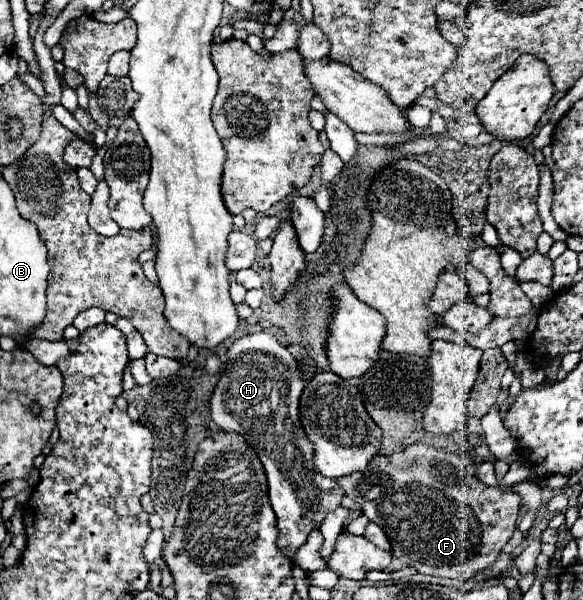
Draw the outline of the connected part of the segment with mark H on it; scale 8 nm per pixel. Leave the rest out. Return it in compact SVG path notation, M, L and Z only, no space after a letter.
M266 331L260 333L252 333L252 335L244 335L240 339L236 339L228 351L226 351L226 369L222 371L220 381L216 383L216 389L212 393L210 399L210 415L212 421L224 429L224 431L234 431L234 433L242 433L246 437L246 441L254 447L254 451L258 453L264 469L266 469L266 477L268 477L268 485L270 485L270 503L272 509L276 513L278 519L278 539L276 539L276 547L290 559L294 561L296 551L306 543L310 531L318 529L324 521L324 517L338 509L344 497L344 489L336 485L334 479L326 479L318 473L318 469L314 467L314 447L306 437L306 431L300 423L300 415L298 415L298 407L300 407L300 395L304 391L304 377L298 369L298 361L294 355L290 355L290 351L278 343L278 339Z

